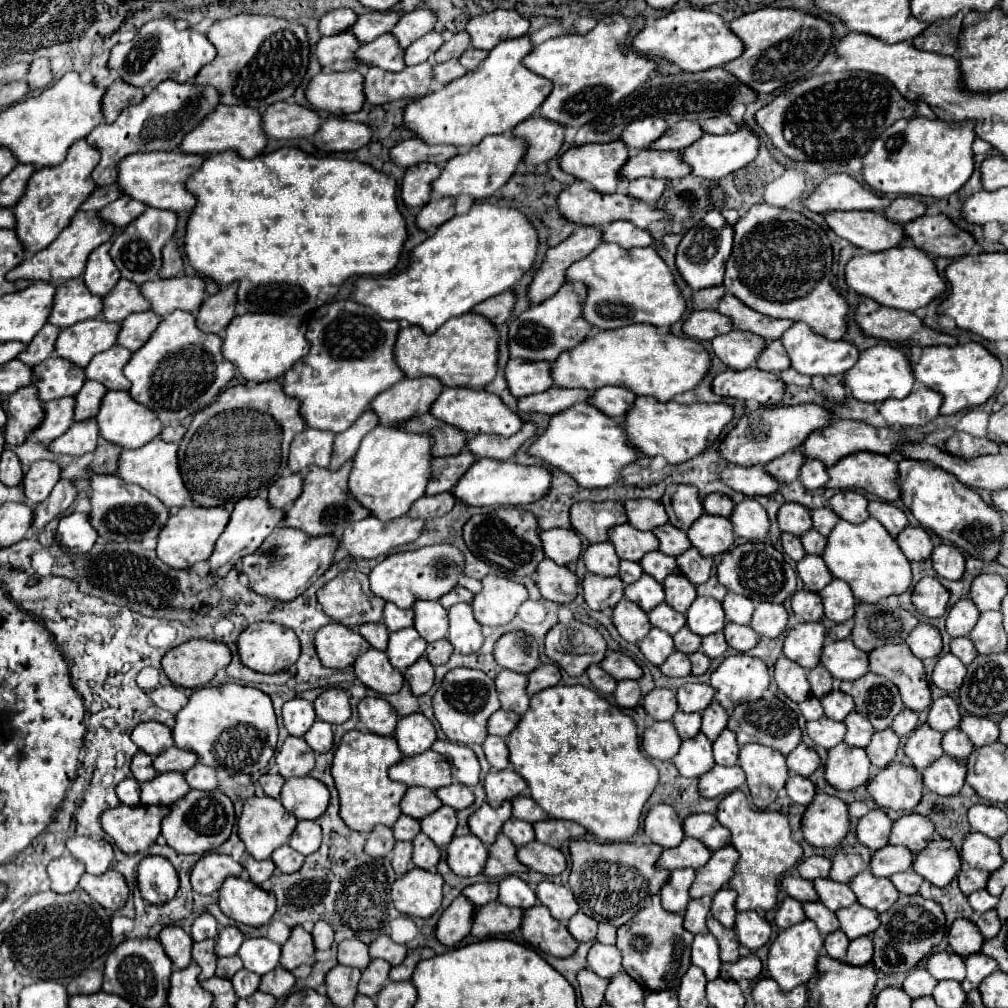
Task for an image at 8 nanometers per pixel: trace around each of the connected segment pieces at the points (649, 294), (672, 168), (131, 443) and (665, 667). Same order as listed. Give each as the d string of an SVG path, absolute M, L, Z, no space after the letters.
M599 244L587 258L569 266L565 278L567 282L587 284L583 318L599 330L621 328L635 322L673 326L685 312L685 300L675 286L671 270L651 246L619 250L615 244Z
M641 150L627 160L619 170L621 182L631 182L635 178L683 178L691 174L691 168L681 160L679 152L659 152L659 150Z
M107 392L101 400L101 410L95 416L97 426L99 426L99 434L119 446L119 448L139 448L145 442L151 442L155 436L159 436L163 424L157 420L157 416L147 410L145 406L139 406L139 402L135 402L129 392Z
M673 652L659 668L665 676L673 676L673 678L683 678L683 676L691 674L689 656L683 652Z

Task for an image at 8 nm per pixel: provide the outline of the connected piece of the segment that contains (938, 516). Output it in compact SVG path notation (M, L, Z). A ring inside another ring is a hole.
M901 460L897 464L897 482L903 504L913 512L923 528L933 530L943 540L949 540L963 552L983 560L995 560L999 554L999 538L1005 530L1001 516L985 504L977 492L963 486L955 476L939 470L935 464L919 460Z

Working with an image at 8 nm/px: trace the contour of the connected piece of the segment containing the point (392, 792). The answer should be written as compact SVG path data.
M351 730L341 738L341 744L333 758L331 774L335 780L335 788L339 792L341 818L351 830L369 834L377 824L393 826L397 822L397 818L401 816L399 802L407 792L407 786L393 782L387 776L387 772L401 758L403 754L399 752L399 746L393 736L379 736L371 732Z

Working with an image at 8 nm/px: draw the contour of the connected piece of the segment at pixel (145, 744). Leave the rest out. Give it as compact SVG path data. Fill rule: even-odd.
M143 722L139 724L133 734L131 734L133 742L147 754L157 756L163 750L173 746L173 736L171 736L171 728L167 728L161 722Z

